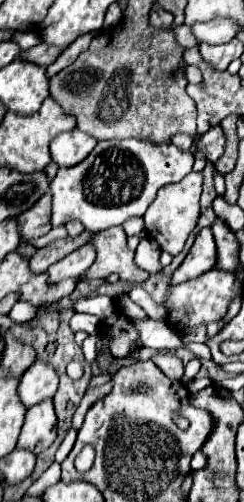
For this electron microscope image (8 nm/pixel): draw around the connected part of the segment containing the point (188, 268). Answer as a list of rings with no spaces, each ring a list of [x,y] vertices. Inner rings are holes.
[[[202,227],[200,233],[196,235],[194,245],[188,251],[186,259],[174,271],[174,275],[170,279],[170,285],[184,283],[188,279],[198,277],[200,273],[212,269],[214,261],[216,261],[216,245],[214,245],[214,237],[212,237],[212,229],[210,227]]]

